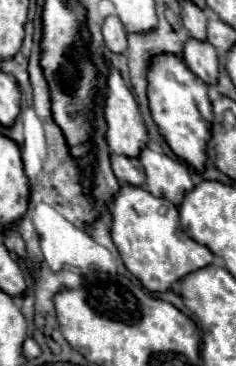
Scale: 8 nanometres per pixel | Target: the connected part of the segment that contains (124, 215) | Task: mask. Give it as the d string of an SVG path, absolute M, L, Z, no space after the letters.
M123 184L111 202L113 242L123 258L125 268L151 292L169 290L171 284L181 280L185 274L205 268L213 262L213 252L183 232L177 210L173 208L171 216L165 204L167 202L163 198L155 198L145 188L131 184Z

